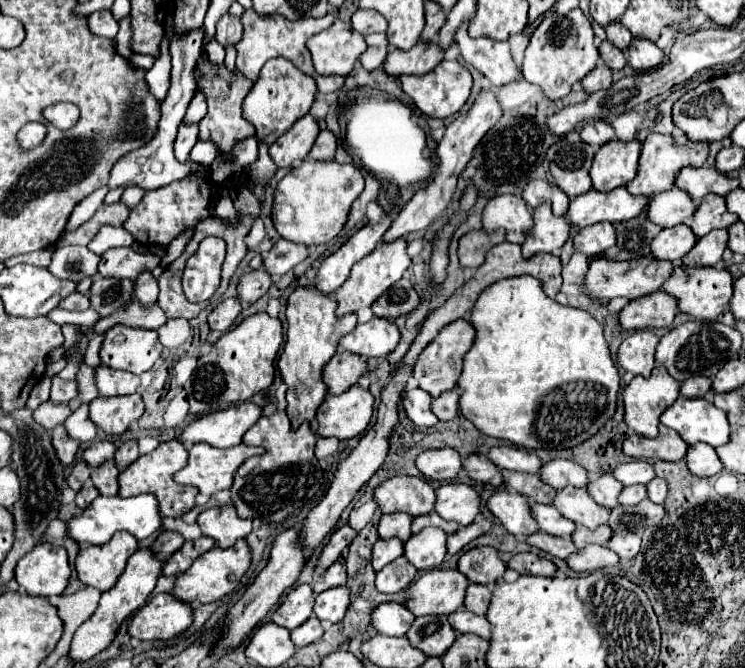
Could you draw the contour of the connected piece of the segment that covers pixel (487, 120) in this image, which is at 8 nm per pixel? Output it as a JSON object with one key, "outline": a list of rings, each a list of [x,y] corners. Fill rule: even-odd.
{"outline":[[[483,89],[473,107],[465,113],[465,115],[459,115],[445,131],[443,139],[439,141],[437,145],[437,157],[439,157],[439,167],[437,167],[437,175],[435,179],[421,191],[417,191],[413,195],[413,199],[403,207],[403,211],[393,219],[391,227],[387,229],[387,233],[383,235],[383,241],[385,243],[391,243],[395,239],[401,239],[401,237],[407,237],[409,233],[415,233],[415,231],[423,231],[427,229],[427,225],[437,217],[441,215],[441,211],[447,207],[449,199],[451,199],[451,191],[455,189],[457,185],[457,179],[461,175],[461,171],[465,169],[465,165],[469,163],[471,159],[471,153],[475,149],[475,145],[479,143],[479,139],[499,121],[499,117],[503,115],[503,109],[495,97],[495,93],[491,89]]]}

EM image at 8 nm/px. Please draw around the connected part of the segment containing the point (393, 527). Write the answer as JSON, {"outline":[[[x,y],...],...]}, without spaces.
{"outline":[[[391,513],[383,515],[379,521],[379,537],[381,539],[401,539],[407,541],[411,537],[411,523],[413,519],[407,513]]]}

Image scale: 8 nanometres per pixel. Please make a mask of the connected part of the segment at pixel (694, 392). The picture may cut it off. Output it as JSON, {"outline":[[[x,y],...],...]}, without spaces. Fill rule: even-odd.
{"outline":[[[691,377],[681,383],[681,395],[685,397],[705,397],[711,391],[709,377]]]}

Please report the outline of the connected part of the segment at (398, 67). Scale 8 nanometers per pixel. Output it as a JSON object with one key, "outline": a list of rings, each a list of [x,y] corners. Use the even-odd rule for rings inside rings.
{"outline":[[[419,41],[409,51],[397,51],[393,49],[383,69],[389,77],[401,77],[401,75],[425,75],[433,67],[437,67],[443,59],[443,51],[433,41]]]}

